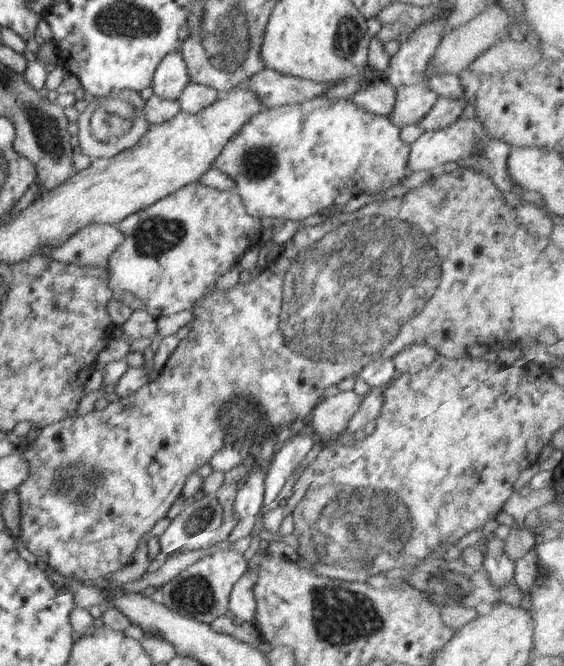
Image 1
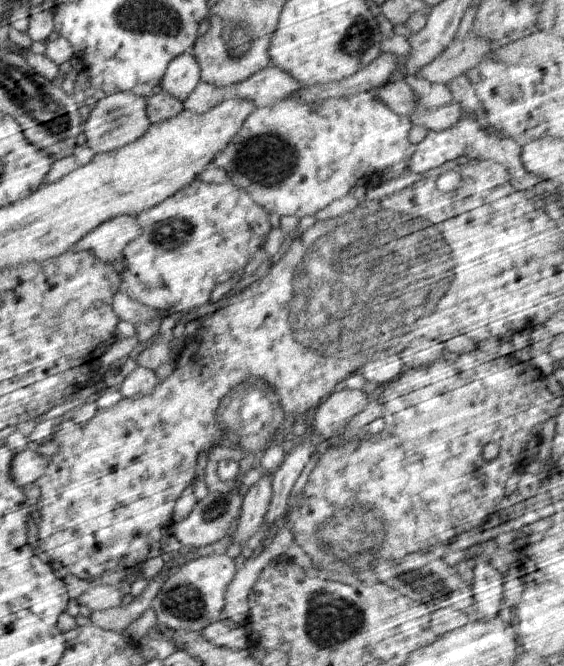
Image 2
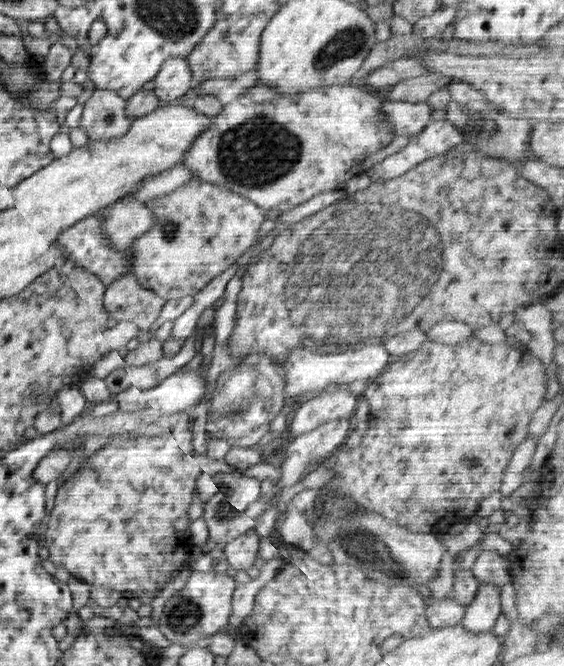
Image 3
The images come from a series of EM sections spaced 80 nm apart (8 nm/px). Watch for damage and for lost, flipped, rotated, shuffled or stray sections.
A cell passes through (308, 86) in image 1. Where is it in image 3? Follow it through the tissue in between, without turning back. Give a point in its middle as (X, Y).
(226, 90)

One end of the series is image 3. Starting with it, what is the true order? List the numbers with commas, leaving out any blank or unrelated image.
3, 2, 1

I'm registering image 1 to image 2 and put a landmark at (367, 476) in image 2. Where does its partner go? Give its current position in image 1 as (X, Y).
(377, 472)

